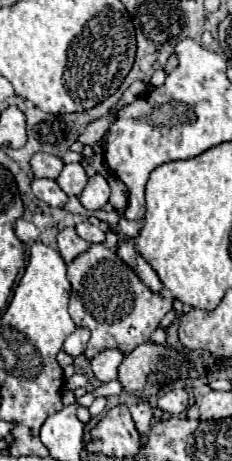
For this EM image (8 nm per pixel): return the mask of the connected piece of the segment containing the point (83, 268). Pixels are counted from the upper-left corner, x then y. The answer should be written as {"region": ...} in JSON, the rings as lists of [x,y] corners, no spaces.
{"region":[[[92,244],[84,254],[68,264],[68,280],[72,284],[70,316],[76,326],[86,328],[92,334],[84,352],[88,360],[108,348],[130,354],[136,346],[148,342],[174,302],[174,298],[162,298],[152,292],[144,282],[140,282],[134,270],[104,244]]]}

